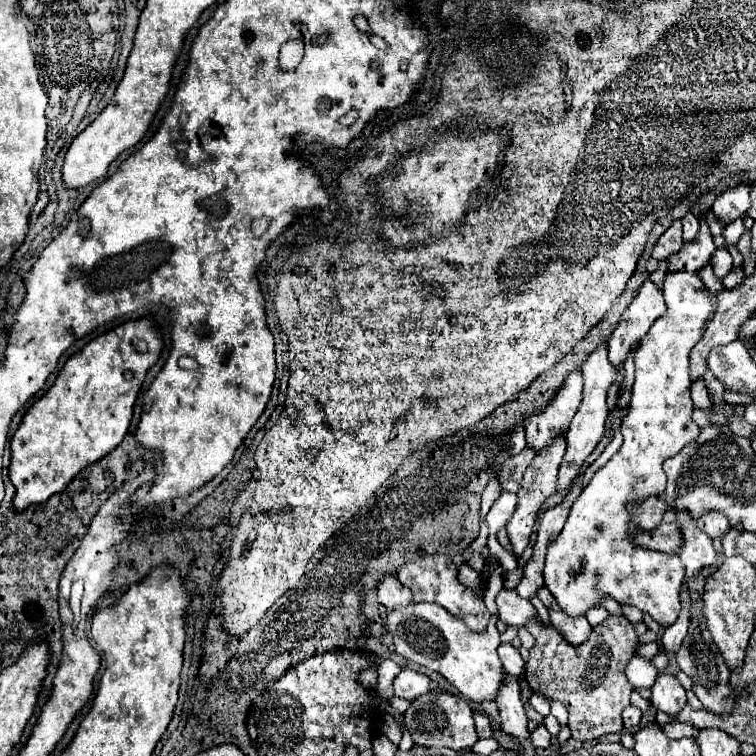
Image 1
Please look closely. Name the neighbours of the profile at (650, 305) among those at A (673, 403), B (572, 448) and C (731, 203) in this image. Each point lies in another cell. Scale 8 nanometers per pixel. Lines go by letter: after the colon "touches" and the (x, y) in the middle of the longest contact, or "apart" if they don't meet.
A: touches (659, 317)
B: touches (609, 359)
C: apart

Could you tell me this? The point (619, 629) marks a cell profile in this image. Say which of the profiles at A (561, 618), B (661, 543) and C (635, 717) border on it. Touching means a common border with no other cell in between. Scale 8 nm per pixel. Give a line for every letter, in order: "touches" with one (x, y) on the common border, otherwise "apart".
A: touches (566, 640)
B: apart
C: touches (622, 716)

